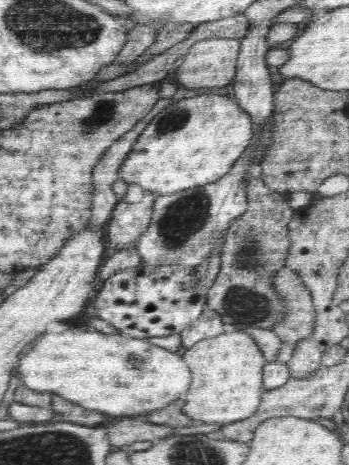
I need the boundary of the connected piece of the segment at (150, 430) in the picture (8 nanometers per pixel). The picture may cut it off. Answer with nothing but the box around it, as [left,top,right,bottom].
[107,418,175,449]

